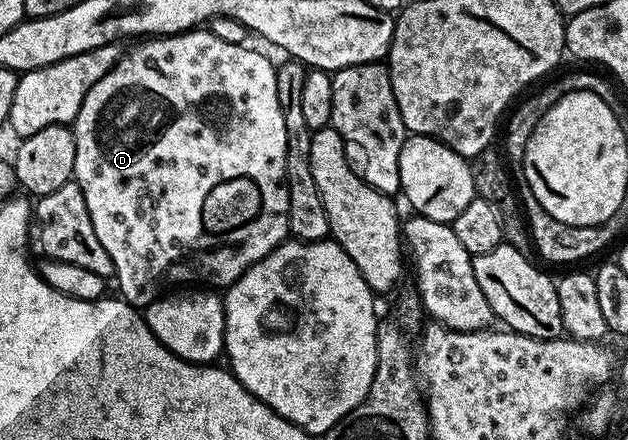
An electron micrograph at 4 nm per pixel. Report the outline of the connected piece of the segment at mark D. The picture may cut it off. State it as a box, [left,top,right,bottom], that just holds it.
[72,29,290,309]

